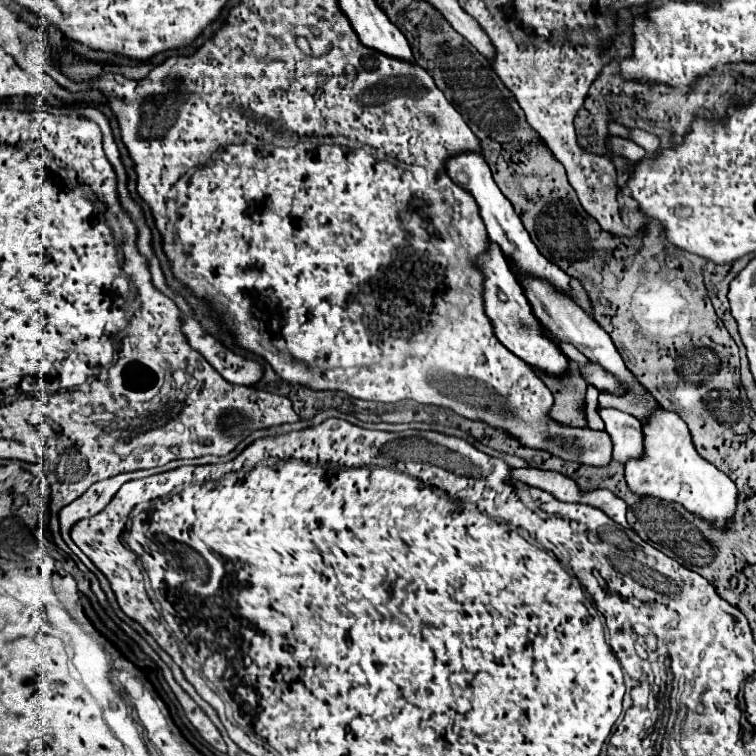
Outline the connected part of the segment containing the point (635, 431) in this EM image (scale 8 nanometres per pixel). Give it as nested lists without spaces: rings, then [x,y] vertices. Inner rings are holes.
[[[600,408],[598,414],[606,424],[606,432],[614,444],[614,460],[626,464],[626,460],[634,460],[642,456],[642,422],[626,412],[618,412],[616,408]]]

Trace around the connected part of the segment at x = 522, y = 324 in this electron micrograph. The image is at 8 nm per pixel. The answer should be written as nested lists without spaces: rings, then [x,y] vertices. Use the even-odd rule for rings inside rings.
[[[490,244],[490,248],[478,258],[476,264],[484,272],[484,310],[494,324],[494,334],[498,336],[498,340],[532,368],[538,368],[554,378],[566,376],[570,358],[560,350],[560,346],[552,338],[546,336],[544,326],[534,316],[530,302],[526,300],[522,286],[518,284],[514,272],[510,270],[502,250],[496,244]]]

